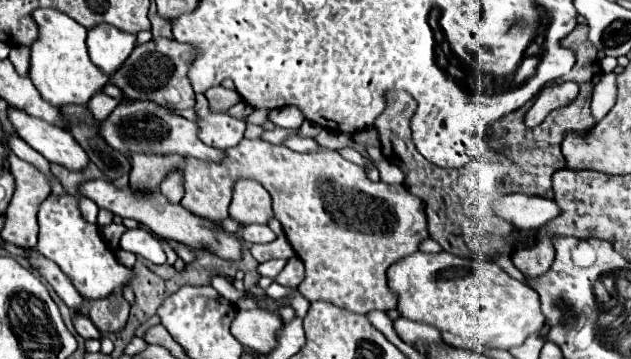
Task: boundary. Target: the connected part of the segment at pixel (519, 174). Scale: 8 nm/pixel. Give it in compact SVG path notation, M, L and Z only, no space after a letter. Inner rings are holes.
M577 25L565 39L563 39L563 45L569 47L577 61L571 69L569 75L563 77L563 81L573 81L579 85L579 97L573 99L569 105L561 107L561 109L555 109L537 129L527 129L525 123L523 123L523 117L525 117L525 111L529 109L529 105L521 107L517 113L507 113L507 117L503 117L497 127L495 127L495 133L499 135L499 143L497 148L492 150L489 148L488 140L485 140L489 135L489 127L483 127L483 137L481 141L477 141L477 149L483 147L483 155L481 157L463 157L467 165L460 167L459 169L442 168L425 159L415 143L411 141L411 115L415 113L415 101L405 93L405 91L399 91L399 93L391 93L389 95L389 101L387 101L387 109L377 117L377 123L375 123L375 129L379 131L379 137L381 137L381 143L383 143L383 155L389 163L397 165L403 173L405 173L405 189L409 193L413 193L415 197L419 197L423 203L425 203L425 213L427 213L427 225L429 225L429 237L435 239L445 251L453 253L453 255L459 255L459 257L473 257L473 253L483 253L487 257L505 257L505 255L511 255L513 249L523 243L525 239L521 237L523 231L517 231L517 227L513 227L511 223L505 223L503 219L497 219L493 215L493 209L491 209L491 201L493 199L499 199L501 195L507 195L511 193L525 193L525 195L545 195L547 199L553 199L552 189L552 176L559 170L566 167L565 159L561 152L561 141L563 137L569 133L569 131L575 131L575 133L589 133L593 127L595 127L595 119L591 115L591 109L589 109L589 103L591 103L591 91L593 91L593 85L599 81L601 77L601 67L599 67L599 61L597 61L597 49L589 43L587 39L587 25ZM429 165L433 165L432 171L429 171ZM479 233L487 233L487 237L481 241L479 239Z

